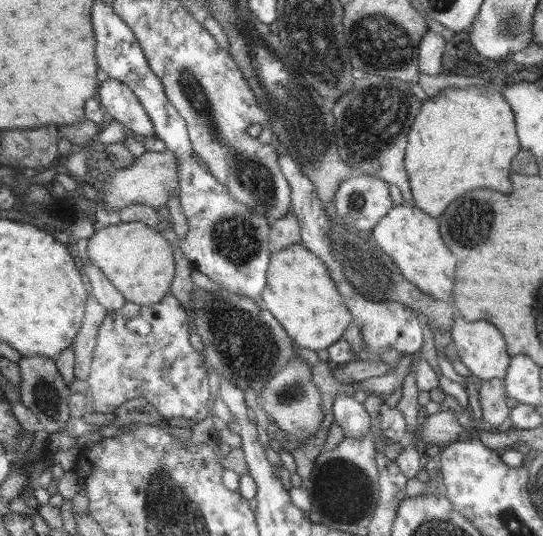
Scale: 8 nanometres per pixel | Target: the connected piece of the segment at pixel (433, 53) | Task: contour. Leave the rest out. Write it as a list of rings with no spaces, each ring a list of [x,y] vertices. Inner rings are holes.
[[[427,29],[426,33],[421,37],[418,56],[417,60],[414,61],[414,65],[423,74],[439,76],[439,74],[443,73],[443,70],[441,70],[443,50],[445,50],[445,39],[438,33]]]

